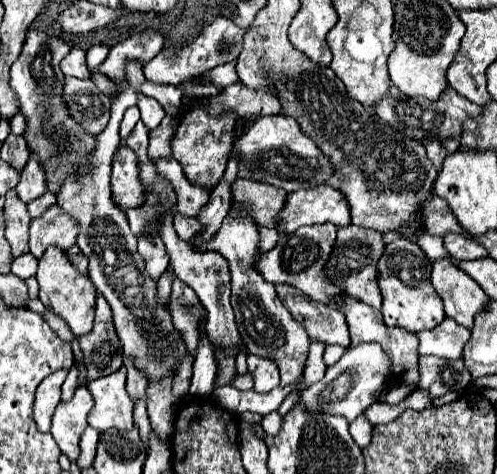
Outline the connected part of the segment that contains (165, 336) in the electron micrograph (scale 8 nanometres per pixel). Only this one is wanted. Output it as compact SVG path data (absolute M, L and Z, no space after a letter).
M126 86L124 92L112 102L110 122L104 132L96 136L96 148L90 156L92 170L84 174L70 174L70 180L66 180L66 184L62 184L62 192L58 192L56 204L78 222L78 248L90 260L90 280L114 312L114 324L122 350L134 358L136 368L146 372L150 380L162 380L166 372L176 370L176 364L186 354L186 346L182 344L180 334L174 330L170 314L156 300L156 282L144 270L144 260L136 250L136 240L130 232L126 214L110 200L112 154L120 146L118 126L126 108L136 104L136 100L138 92Z

